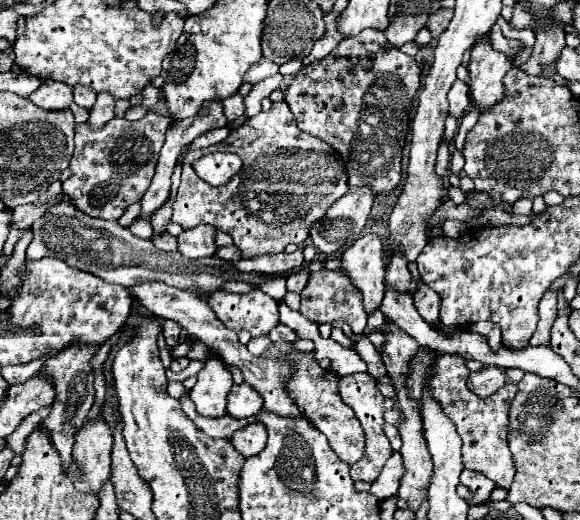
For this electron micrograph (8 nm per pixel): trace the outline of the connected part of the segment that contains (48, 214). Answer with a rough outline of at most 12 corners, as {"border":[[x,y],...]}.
{"border":[[63,201],[33,225],[27,259],[107,283],[215,291],[239,273],[185,259]]}

